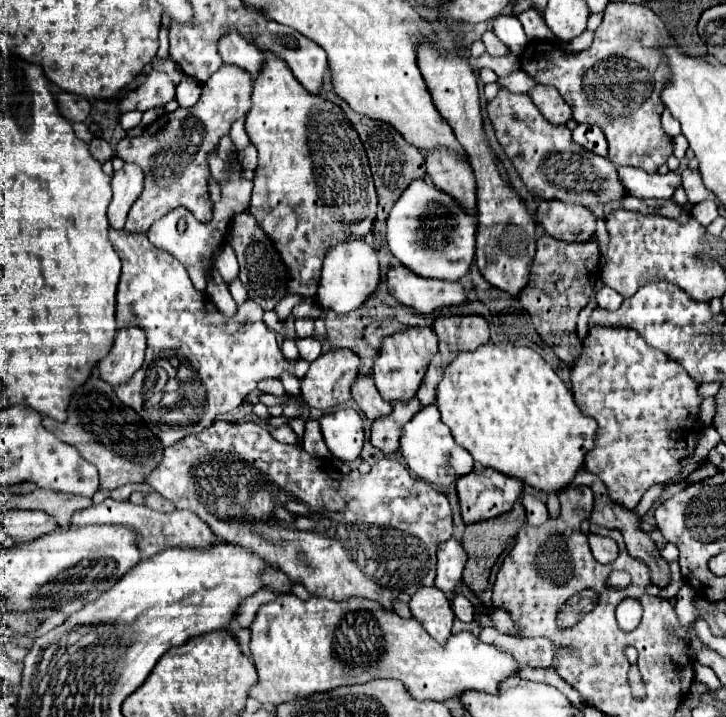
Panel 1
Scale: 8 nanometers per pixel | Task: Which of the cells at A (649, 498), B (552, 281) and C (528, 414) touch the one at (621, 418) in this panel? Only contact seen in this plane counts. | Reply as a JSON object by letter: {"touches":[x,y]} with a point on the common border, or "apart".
{"A":{"touches":[648,488]},"B":{"touches":[578,356]},"C":{"touches":[585,415]}}

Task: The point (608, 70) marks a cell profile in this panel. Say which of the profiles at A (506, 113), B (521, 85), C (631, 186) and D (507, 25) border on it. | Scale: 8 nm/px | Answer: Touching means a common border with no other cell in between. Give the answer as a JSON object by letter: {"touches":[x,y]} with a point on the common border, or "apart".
{"A":{"touches":[611,162]},"B":{"touches":[529,75]},"C":{"touches":[638,167]},"D":{"touches":[524,48]}}

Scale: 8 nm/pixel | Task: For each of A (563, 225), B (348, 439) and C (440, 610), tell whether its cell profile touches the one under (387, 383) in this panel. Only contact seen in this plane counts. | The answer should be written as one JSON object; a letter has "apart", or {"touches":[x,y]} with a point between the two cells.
{"A":"apart","B":"apart","C":"apart"}

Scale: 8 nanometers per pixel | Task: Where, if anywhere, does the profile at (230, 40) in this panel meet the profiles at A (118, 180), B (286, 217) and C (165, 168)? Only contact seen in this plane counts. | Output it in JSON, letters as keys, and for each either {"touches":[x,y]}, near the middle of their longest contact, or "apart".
{"A":"apart","B":{"touches":[261,62]},"C":{"touches":[239,67]}}

